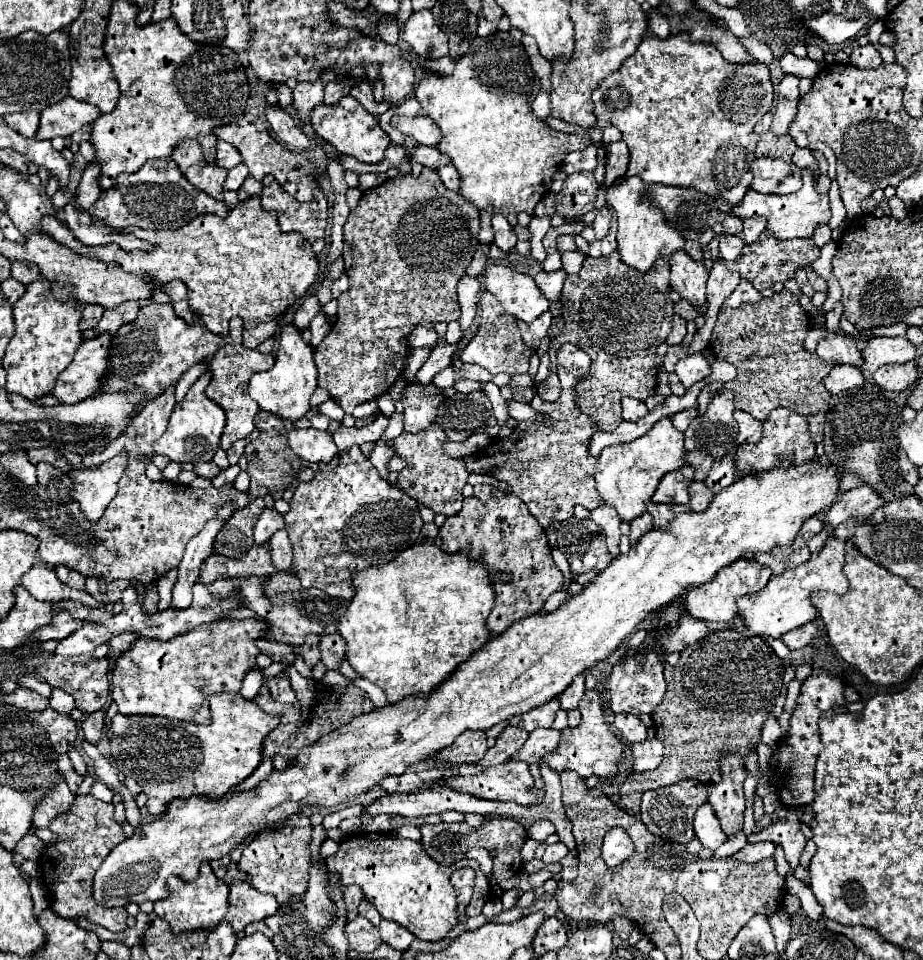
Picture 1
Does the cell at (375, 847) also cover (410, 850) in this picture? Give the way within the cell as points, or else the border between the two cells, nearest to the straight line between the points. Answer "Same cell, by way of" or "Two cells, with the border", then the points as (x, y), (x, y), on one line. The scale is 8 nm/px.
Same cell, by way of (392, 848)

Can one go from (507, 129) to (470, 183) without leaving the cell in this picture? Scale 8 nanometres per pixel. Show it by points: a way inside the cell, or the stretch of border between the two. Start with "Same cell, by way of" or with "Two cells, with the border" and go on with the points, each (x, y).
Same cell, by way of (476, 150)

